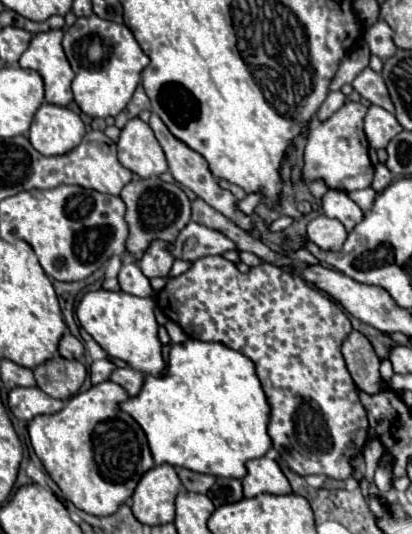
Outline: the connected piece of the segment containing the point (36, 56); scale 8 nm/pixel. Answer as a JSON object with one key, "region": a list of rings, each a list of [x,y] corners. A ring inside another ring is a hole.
{"region":[[[48,30],[32,36],[32,42],[18,64],[36,70],[44,78],[46,100],[50,104],[66,106],[72,100],[70,82],[74,72],[62,50],[62,30]]]}

